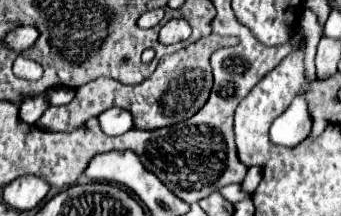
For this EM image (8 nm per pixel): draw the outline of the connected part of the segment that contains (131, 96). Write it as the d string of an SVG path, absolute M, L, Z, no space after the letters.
M212 33L210 37L204 37L192 45L160 59L154 75L150 75L144 83L140 83L140 87L122 85L122 83L106 79L106 77L90 81L76 89L76 97L72 99L72 103L62 105L62 107L48 107L44 111L44 115L36 121L36 127L46 129L46 131L58 131L58 133L76 131L90 117L100 115L108 107L120 107L120 109L130 111L134 117L136 129L148 129L148 127L144 127L144 123L172 123L174 125L174 123L186 121L206 103L206 99L210 95L212 69L210 69L208 59L210 59L212 51L218 47L236 45L236 43L238 43L236 37L218 37Z

